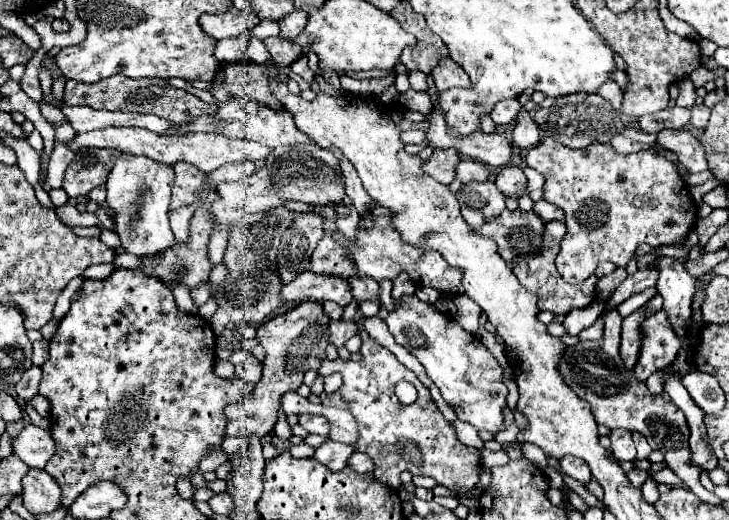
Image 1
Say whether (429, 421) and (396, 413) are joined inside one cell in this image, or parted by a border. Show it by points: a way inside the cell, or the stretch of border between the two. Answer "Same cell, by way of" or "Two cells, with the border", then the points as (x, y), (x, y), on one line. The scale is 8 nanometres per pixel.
Same cell, by way of (412, 415)

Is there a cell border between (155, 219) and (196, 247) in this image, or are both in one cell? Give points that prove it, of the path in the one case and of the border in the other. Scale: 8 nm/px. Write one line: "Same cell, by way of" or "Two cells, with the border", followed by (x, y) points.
Two cells, with the border (142, 260), (155, 259), (157, 258), (157, 256), (163, 256), (163, 254), (167, 252), (168, 249), (171, 249), (175, 245), (175, 242)

